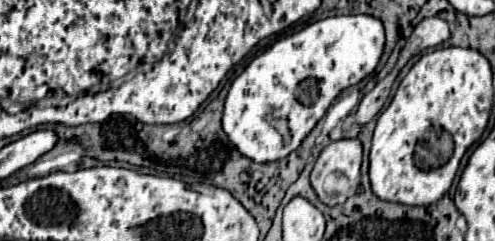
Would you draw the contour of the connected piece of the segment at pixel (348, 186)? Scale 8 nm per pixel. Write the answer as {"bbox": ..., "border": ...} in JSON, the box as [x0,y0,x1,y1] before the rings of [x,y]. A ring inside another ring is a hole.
{"bbox":[310,138,362,206],"border":[[[340,138],[330,142],[318,156],[314,170],[310,174],[310,182],[312,188],[316,190],[318,198],[328,204],[328,206],[336,206],[336,204],[344,204],[358,188],[360,184],[360,164],[362,164],[362,144],[358,138]]]}

